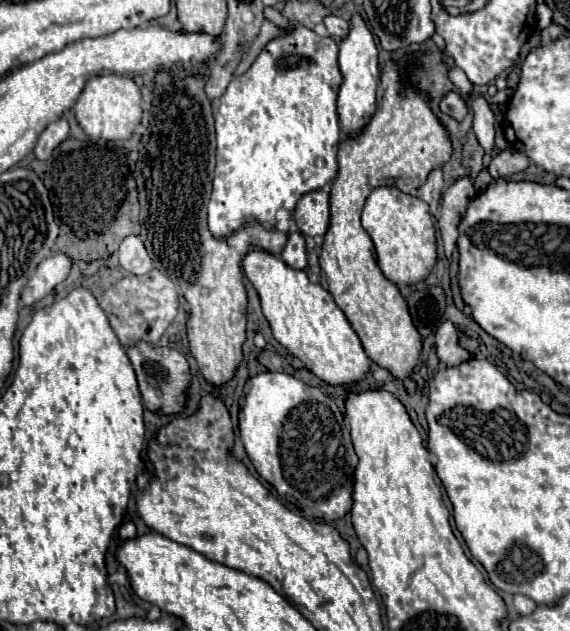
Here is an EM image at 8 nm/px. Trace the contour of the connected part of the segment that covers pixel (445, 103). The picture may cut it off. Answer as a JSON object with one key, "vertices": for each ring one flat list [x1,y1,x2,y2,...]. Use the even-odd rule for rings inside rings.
{"vertices":[[449,91,447,97,441,99,440,110,461,122,468,113,468,107,457,93]]}

